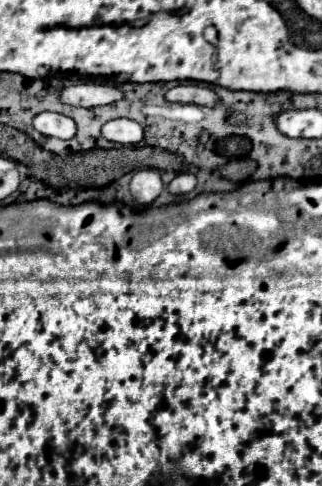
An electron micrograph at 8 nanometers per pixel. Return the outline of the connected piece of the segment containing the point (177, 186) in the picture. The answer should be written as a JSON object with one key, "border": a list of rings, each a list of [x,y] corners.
{"border":[[[183,171],[183,173],[177,173],[175,179],[169,183],[169,191],[175,195],[183,195],[183,193],[191,193],[195,189],[195,185],[197,185],[195,175]]]}

